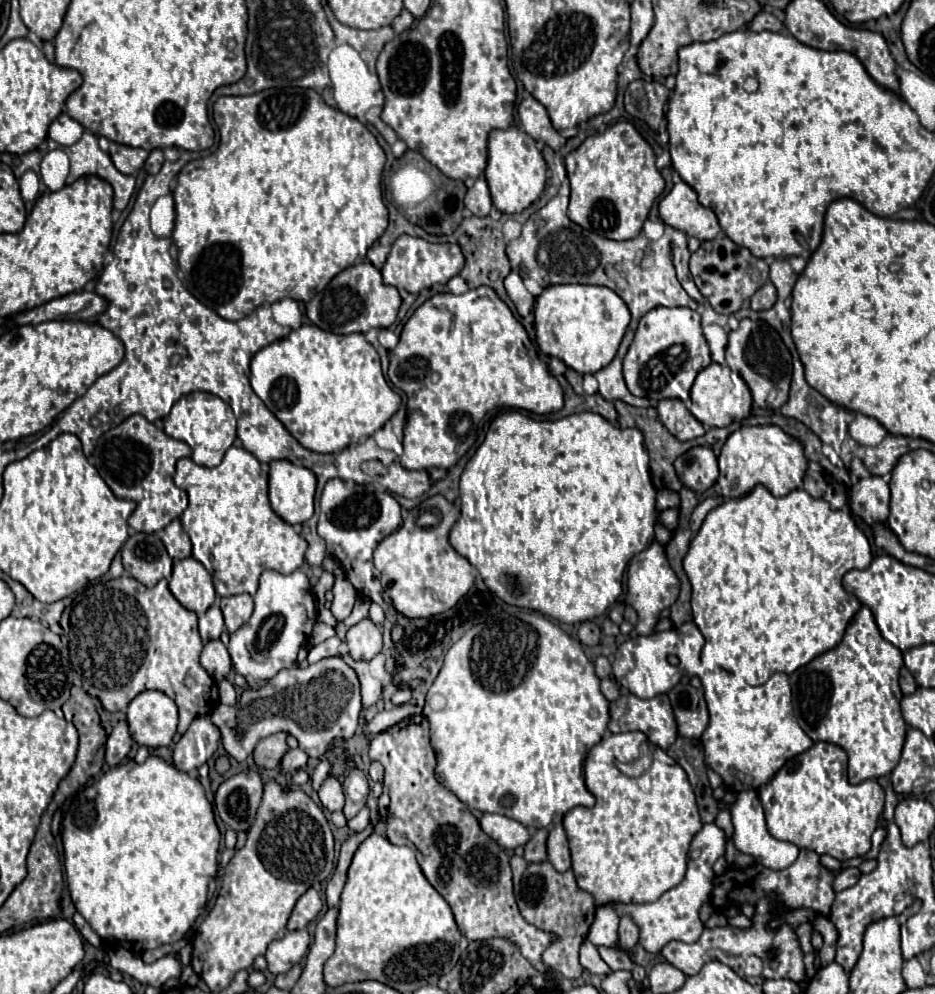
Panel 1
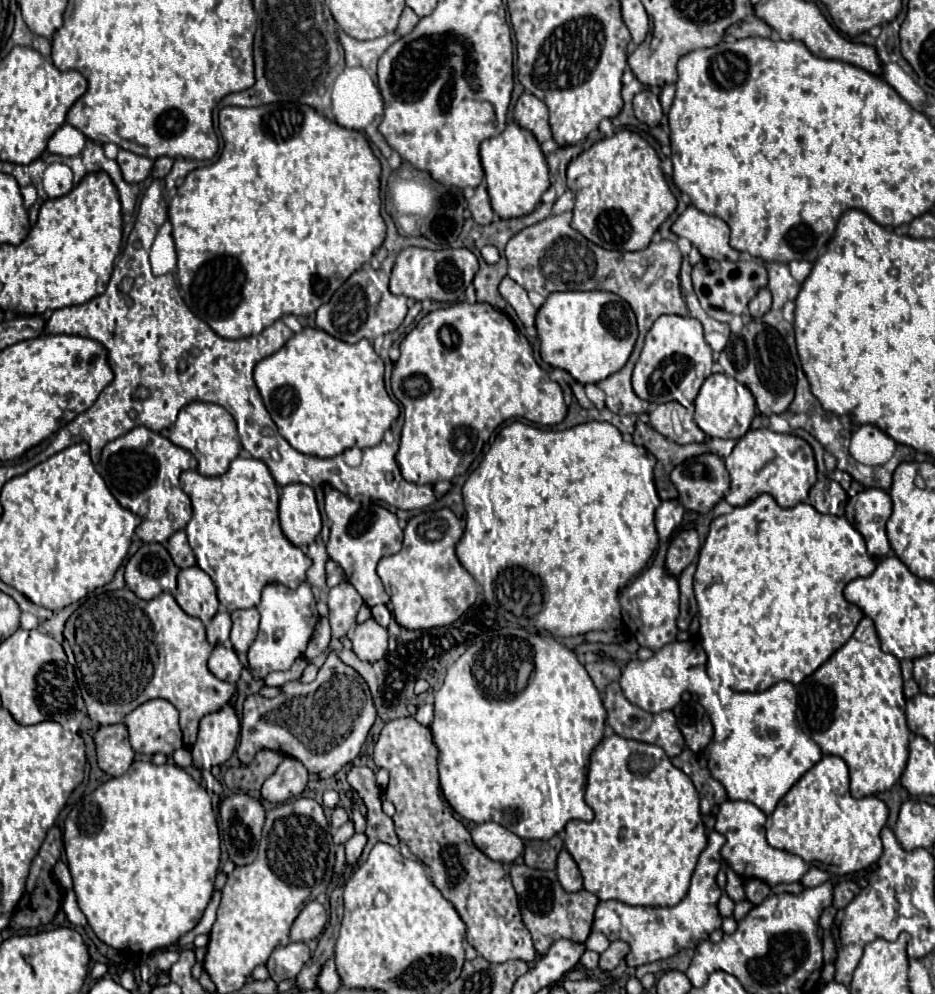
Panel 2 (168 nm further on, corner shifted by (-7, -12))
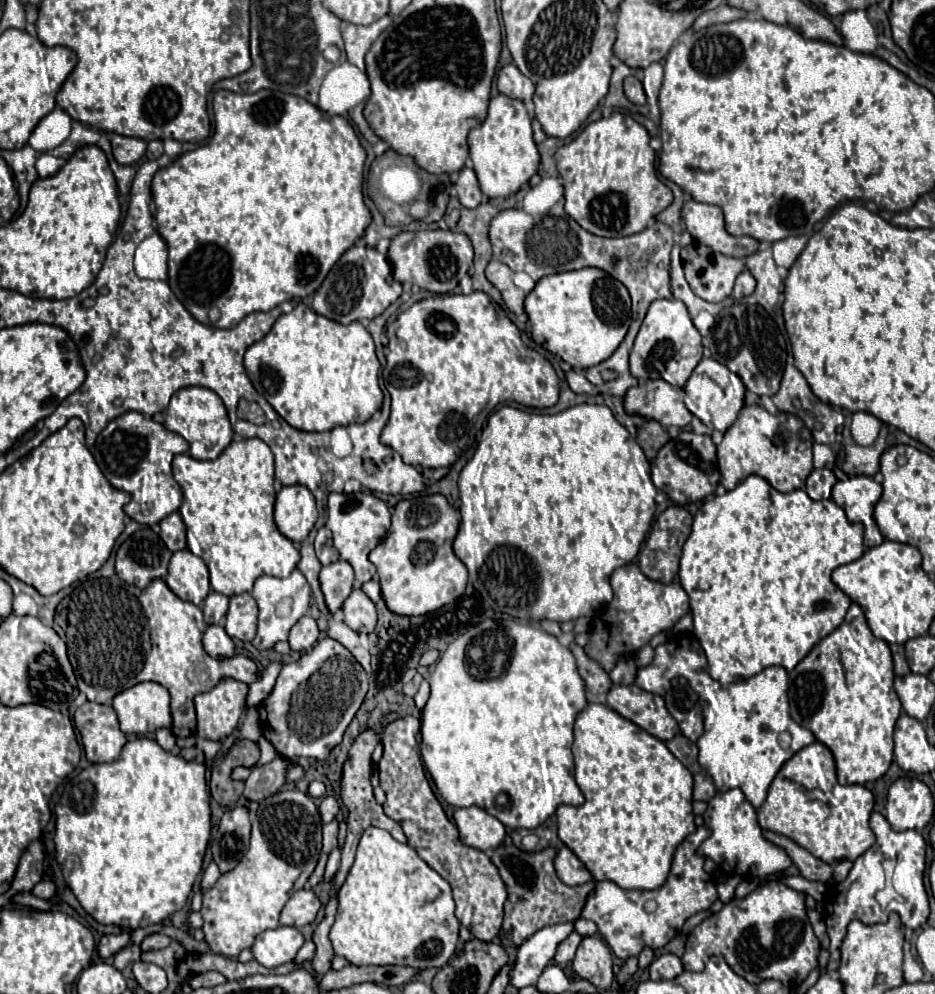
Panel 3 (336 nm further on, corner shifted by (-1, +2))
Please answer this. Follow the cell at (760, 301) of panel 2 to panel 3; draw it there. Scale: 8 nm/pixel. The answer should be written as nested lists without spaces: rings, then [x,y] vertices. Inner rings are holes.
[[[744,270],[744,272],[740,272],[740,276],[738,276],[736,282],[734,282],[734,292],[732,292],[732,296],[734,296],[736,300],[740,300],[740,298],[744,298],[744,296],[750,296],[750,294],[754,292],[754,288],[756,288],[756,280],[752,278],[752,274],[750,274],[748,270]]]

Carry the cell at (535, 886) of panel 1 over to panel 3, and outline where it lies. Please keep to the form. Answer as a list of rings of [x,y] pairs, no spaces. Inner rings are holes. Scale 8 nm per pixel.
[[[504,844],[494,848],[490,860],[498,868],[500,878],[504,880],[508,890],[508,898],[504,904],[504,922],[498,934],[504,948],[518,948],[526,938],[530,938],[544,926],[574,922],[580,916],[588,894],[594,890],[594,882],[576,888],[566,886],[554,872],[554,856],[556,848],[544,848],[540,852],[526,852],[516,846]]]

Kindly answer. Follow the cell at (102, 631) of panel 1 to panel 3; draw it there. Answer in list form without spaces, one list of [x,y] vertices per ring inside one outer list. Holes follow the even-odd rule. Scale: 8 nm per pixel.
[[[110,576],[110,578],[88,578],[88,580],[80,582],[80,584],[60,602],[60,606],[56,608],[56,618],[54,618],[54,620],[56,620],[56,624],[66,632],[68,658],[70,658],[70,664],[72,664],[74,674],[76,674],[76,678],[78,678],[78,688],[80,688],[80,692],[84,692],[84,694],[88,696],[88,700],[98,702],[98,704],[110,704],[110,694],[114,696],[114,694],[118,694],[118,692],[122,692],[122,690],[126,690],[126,688],[130,688],[130,686],[134,686],[134,684],[138,684],[138,682],[146,682],[146,680],[158,682],[158,684],[162,684],[162,686],[170,692],[170,696],[172,696],[172,702],[170,702],[170,710],[172,710],[172,732],[174,732],[174,736],[180,736],[180,738],[194,736],[194,732],[196,732],[196,712],[192,710],[192,706],[194,706],[192,700],[194,700],[196,694],[210,690],[214,684],[218,684],[218,680],[220,680],[222,676],[228,676],[228,678],[232,676],[232,678],[236,678],[236,680],[240,680],[240,682],[246,682],[246,684],[252,684],[252,682],[256,682],[256,680],[260,678],[260,670],[258,670],[256,662],[254,662],[252,658],[244,656],[244,654],[238,654],[238,656],[231,658],[212,658],[208,656],[208,654],[204,652],[204,648],[202,648],[202,634],[204,634],[204,630],[206,630],[206,622],[204,622],[204,618],[202,618],[202,610],[200,610],[196,604],[192,604],[192,602],[180,600],[162,580],[154,580],[146,590],[138,590],[136,586],[126,586],[118,576]]]

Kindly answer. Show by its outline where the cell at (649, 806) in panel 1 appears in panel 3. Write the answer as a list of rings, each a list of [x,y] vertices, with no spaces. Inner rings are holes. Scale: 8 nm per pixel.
[[[588,702],[588,706],[576,716],[574,720],[574,744],[572,744],[572,754],[574,754],[574,776],[576,776],[576,784],[580,786],[586,802],[582,806],[558,806],[556,810],[556,824],[558,824],[558,836],[560,840],[586,864],[586,868],[592,872],[594,880],[612,880],[618,886],[626,888],[626,890],[654,890],[660,888],[670,872],[670,862],[674,856],[676,846],[690,834],[694,832],[694,812],[692,812],[692,774],[682,766],[682,762],[666,748],[666,744],[658,738],[654,738],[652,734],[648,734],[646,730],[642,730],[640,726],[636,726],[634,722],[626,720],[624,716],[620,716],[616,710],[612,710],[606,704],[596,704],[596,702]]]

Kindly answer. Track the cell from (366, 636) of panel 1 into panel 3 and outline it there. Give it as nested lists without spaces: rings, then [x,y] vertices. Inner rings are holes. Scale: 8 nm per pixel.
[[[360,588],[352,590],[352,594],[346,598],[342,610],[344,610],[344,622],[354,632],[370,634],[376,628],[376,608],[374,608],[374,602]]]

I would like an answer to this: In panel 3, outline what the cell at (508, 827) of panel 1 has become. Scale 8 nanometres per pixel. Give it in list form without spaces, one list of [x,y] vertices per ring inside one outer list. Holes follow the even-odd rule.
[[[478,806],[470,808],[456,808],[454,810],[454,824],[460,832],[460,840],[466,846],[476,850],[490,850],[502,844],[506,830],[500,820],[492,818],[486,810]]]

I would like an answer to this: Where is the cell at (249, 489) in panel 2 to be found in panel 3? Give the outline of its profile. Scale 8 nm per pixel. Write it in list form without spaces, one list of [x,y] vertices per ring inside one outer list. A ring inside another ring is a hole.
[[[244,438],[232,442],[216,460],[194,460],[190,454],[178,454],[172,460],[174,480],[182,488],[182,506],[180,514],[186,524],[187,548],[200,556],[210,570],[212,590],[224,596],[236,596],[250,592],[258,576],[278,576],[286,578],[298,564],[300,552],[294,542],[280,534],[274,524],[274,456],[266,442],[260,438]]]

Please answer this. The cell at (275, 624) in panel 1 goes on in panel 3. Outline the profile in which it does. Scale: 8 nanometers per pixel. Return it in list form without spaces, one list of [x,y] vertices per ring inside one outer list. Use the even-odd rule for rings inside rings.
[[[294,570],[288,578],[274,578],[274,576],[260,576],[254,582],[254,590],[252,590],[254,600],[258,602],[260,608],[260,616],[258,616],[258,634],[254,638],[254,646],[258,650],[264,648],[272,648],[276,642],[280,640],[288,640],[288,632],[290,628],[304,616],[308,614],[310,608],[310,586],[306,582],[306,578],[300,574],[300,570]]]

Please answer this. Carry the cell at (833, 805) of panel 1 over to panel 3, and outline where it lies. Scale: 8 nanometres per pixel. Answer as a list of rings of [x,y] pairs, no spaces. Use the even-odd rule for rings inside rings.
[[[814,742],[784,762],[768,788],[768,798],[758,812],[758,824],[794,840],[826,864],[838,860],[854,862],[876,840],[868,824],[872,808],[872,792],[860,784],[840,786],[832,752],[824,744]]]

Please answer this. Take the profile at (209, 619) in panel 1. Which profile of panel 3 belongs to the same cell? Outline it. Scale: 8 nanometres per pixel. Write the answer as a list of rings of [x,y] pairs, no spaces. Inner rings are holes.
[[[210,592],[202,602],[202,612],[206,624],[220,624],[228,612],[228,596],[220,592]]]

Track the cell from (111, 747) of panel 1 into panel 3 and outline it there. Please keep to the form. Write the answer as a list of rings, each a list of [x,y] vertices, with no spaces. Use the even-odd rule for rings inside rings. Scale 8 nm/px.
[[[82,704],[74,712],[74,724],[82,736],[88,762],[114,762],[120,756],[126,736],[118,728],[118,718],[110,704]]]

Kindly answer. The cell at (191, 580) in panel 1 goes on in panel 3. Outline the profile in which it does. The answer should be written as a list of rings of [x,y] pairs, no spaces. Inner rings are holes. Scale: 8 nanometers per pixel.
[[[178,550],[170,558],[166,584],[180,600],[200,604],[210,592],[208,568],[204,560],[190,550]]]

